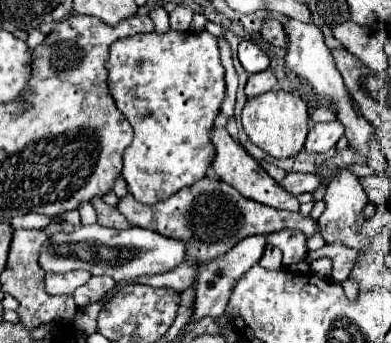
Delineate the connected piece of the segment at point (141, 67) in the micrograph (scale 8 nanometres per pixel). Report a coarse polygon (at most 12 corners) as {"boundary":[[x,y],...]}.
{"boundary":[[210,32],[110,46],[128,192],[206,176],[226,94]]}

